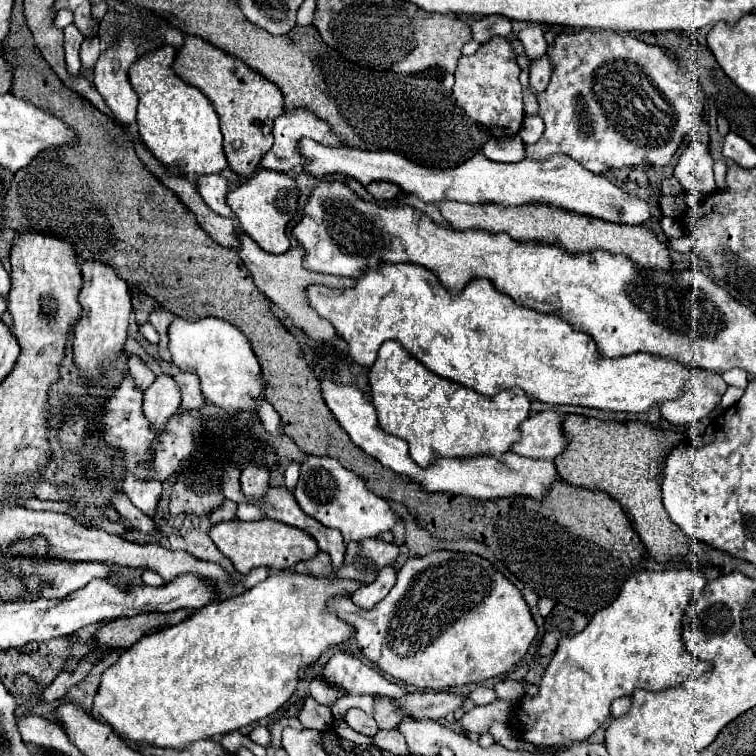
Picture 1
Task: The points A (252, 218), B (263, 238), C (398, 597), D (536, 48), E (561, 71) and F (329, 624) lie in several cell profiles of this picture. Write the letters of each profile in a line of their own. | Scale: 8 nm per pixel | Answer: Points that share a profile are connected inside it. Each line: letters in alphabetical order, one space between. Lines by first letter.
A B
C
D
E
F

